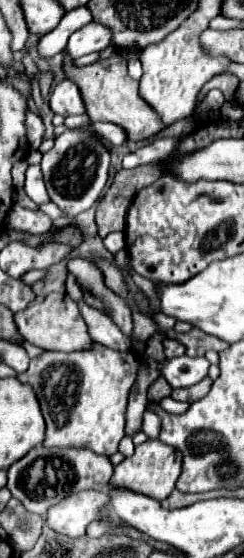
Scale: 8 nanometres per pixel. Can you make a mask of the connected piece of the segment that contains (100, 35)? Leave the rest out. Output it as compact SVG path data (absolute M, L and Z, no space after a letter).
M90 21L88 25L84 25L80 31L76 31L68 45L66 45L66 51L76 59L76 57L82 57L82 55L88 55L88 53L94 53L94 51L102 51L106 47L112 45L112 35L110 35L110 27L102 25L102 23L96 23L96 21Z

